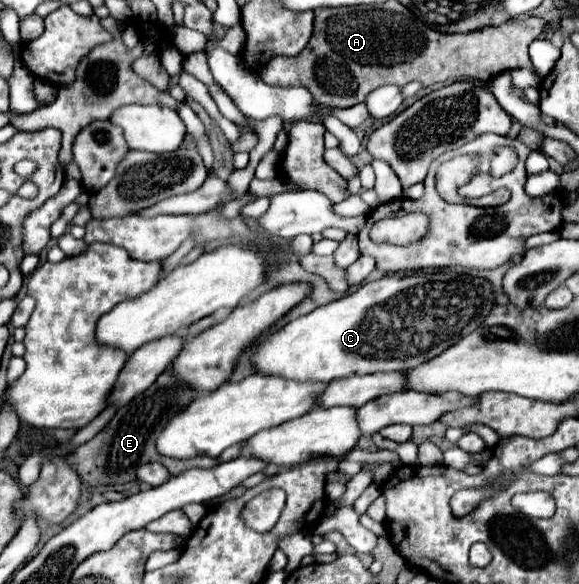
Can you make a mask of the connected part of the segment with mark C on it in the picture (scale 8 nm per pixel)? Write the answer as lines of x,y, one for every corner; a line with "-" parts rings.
435,272
435,274
413,274
413,276
385,276
363,284
353,294
319,306
307,316
291,320
285,328
269,334
257,348
253,356
253,366
257,372
267,376
283,376
289,380
315,380
331,382
341,376
335,374
373,374
373,372
393,372
393,370
413,370
419,364
439,356
451,344
463,340
463,336
475,332
479,324
491,314
495,306
493,286
479,276
467,272

